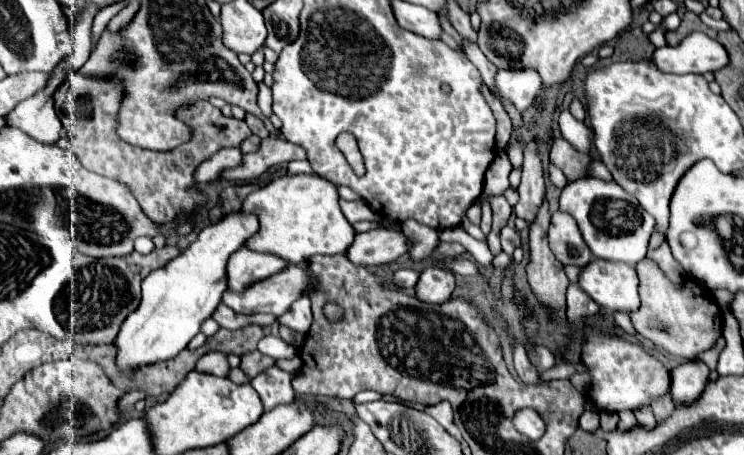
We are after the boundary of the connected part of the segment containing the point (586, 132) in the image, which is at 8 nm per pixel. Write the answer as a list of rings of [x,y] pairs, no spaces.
[[[568,109],[560,112],[558,122],[562,137],[578,152],[588,154],[593,137],[592,128],[576,120]]]

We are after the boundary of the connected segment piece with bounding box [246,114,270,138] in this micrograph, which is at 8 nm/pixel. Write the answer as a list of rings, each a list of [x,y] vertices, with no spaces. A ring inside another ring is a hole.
[[[246,114],[246,124],[248,124],[248,128],[252,130],[252,134],[256,134],[256,136],[260,136],[260,138],[266,138],[266,136],[270,136],[270,132],[264,128],[262,120],[258,120],[256,116],[252,116],[252,114]]]

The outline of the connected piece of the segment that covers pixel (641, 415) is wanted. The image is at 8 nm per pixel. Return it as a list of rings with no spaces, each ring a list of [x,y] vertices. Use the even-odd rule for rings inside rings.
[[[644,406],[642,410],[636,410],[636,420],[640,422],[640,426],[644,428],[654,428],[656,426],[656,420],[654,420],[654,414],[648,406]]]

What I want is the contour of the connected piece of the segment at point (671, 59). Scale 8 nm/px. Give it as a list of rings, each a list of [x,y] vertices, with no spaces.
[[[704,32],[688,34],[678,46],[654,50],[652,62],[658,70],[670,74],[704,74],[726,66],[728,54],[724,46]]]

